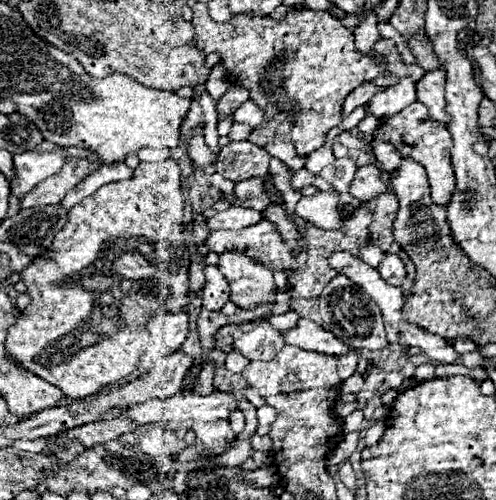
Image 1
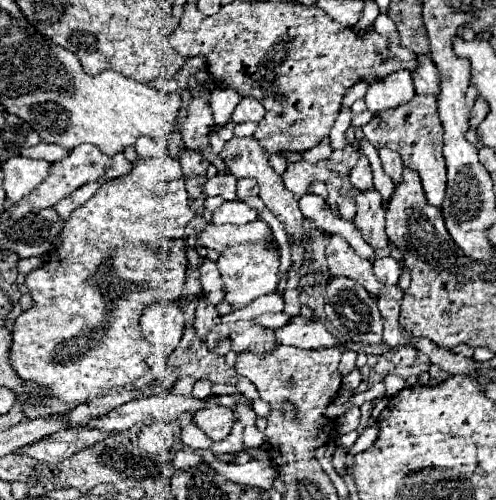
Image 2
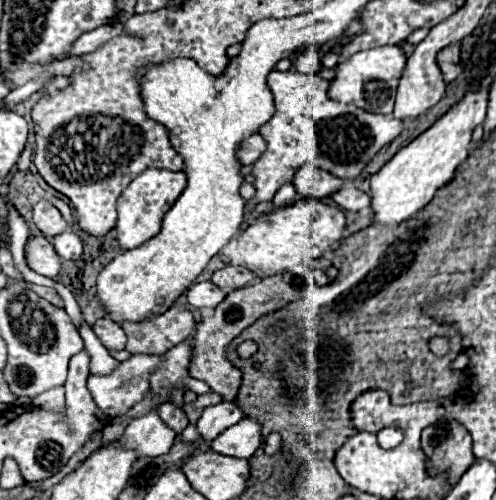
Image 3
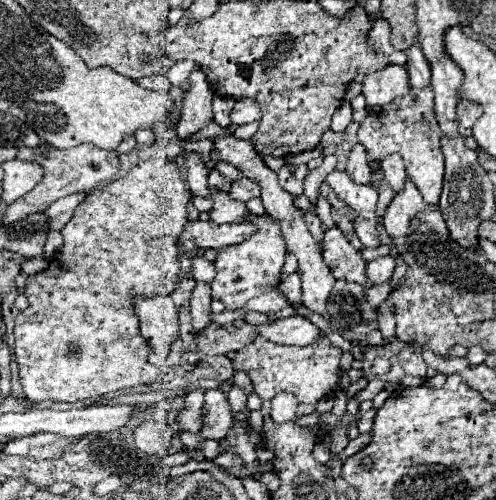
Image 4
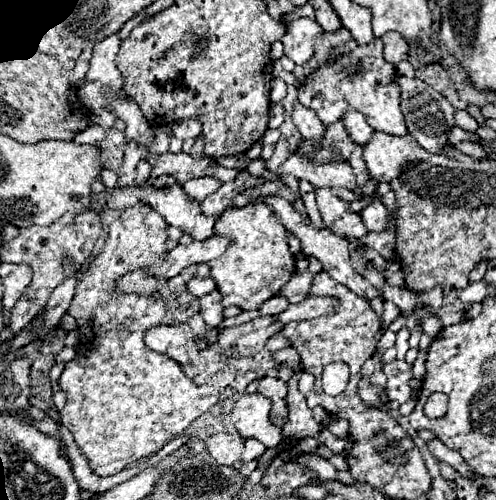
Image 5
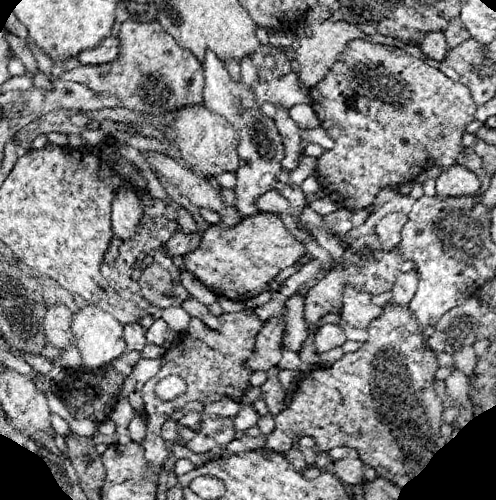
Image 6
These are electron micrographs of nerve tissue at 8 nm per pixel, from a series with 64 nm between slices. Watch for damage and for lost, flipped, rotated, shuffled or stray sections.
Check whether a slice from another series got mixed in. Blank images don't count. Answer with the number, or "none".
3

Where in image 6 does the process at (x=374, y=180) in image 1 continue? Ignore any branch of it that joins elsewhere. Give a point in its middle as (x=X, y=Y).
(x=389, y=230)

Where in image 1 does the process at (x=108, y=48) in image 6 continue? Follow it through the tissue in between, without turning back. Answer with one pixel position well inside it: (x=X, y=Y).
(x=31, y=167)

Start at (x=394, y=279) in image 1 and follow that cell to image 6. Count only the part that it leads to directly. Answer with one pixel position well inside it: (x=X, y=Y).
(x=328, y=337)

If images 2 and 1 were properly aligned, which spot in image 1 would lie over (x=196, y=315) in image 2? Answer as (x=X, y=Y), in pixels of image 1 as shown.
(x=195, y=313)

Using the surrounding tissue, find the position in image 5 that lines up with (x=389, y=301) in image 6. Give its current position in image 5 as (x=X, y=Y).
(x=364, y=152)

